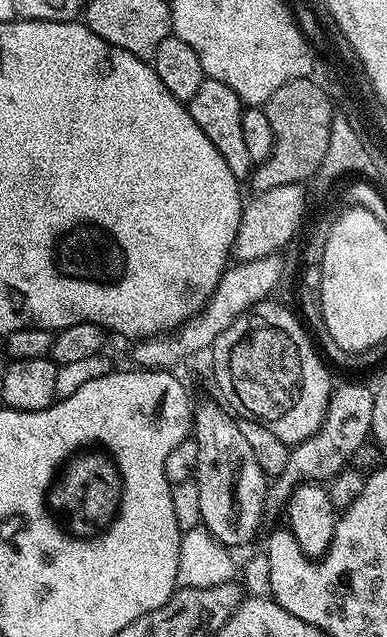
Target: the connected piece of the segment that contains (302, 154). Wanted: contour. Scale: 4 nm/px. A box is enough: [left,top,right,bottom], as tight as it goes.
[253,80,332,192]

